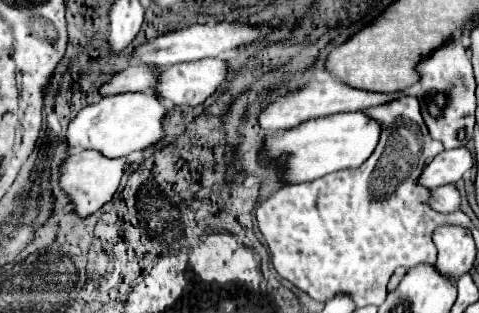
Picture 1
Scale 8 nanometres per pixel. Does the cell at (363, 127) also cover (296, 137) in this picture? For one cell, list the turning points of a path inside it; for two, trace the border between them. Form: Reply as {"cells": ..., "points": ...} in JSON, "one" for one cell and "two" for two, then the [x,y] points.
{"cells":"one","points":[[331,134]]}

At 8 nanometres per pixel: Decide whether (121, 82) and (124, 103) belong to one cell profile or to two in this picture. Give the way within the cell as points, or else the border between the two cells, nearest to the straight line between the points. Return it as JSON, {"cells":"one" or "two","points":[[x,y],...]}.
{"cells":"two","points":[[100,97],[116,96],[119,94],[126,94],[129,92],[151,92]]}

